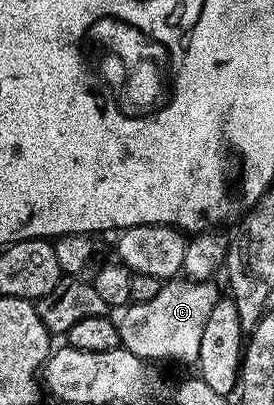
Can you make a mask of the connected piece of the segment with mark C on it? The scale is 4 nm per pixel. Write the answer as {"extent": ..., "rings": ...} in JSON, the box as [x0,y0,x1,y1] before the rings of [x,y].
{"extent":[118,277,218,364],"rings":[[[177,277],[165,282],[150,300],[133,302],[123,308],[121,315],[124,316],[118,319],[120,346],[145,361],[173,359],[176,363],[195,364],[198,348],[202,346],[202,329],[206,329],[206,317],[210,317],[210,309],[214,309],[218,298],[214,284]]]}

